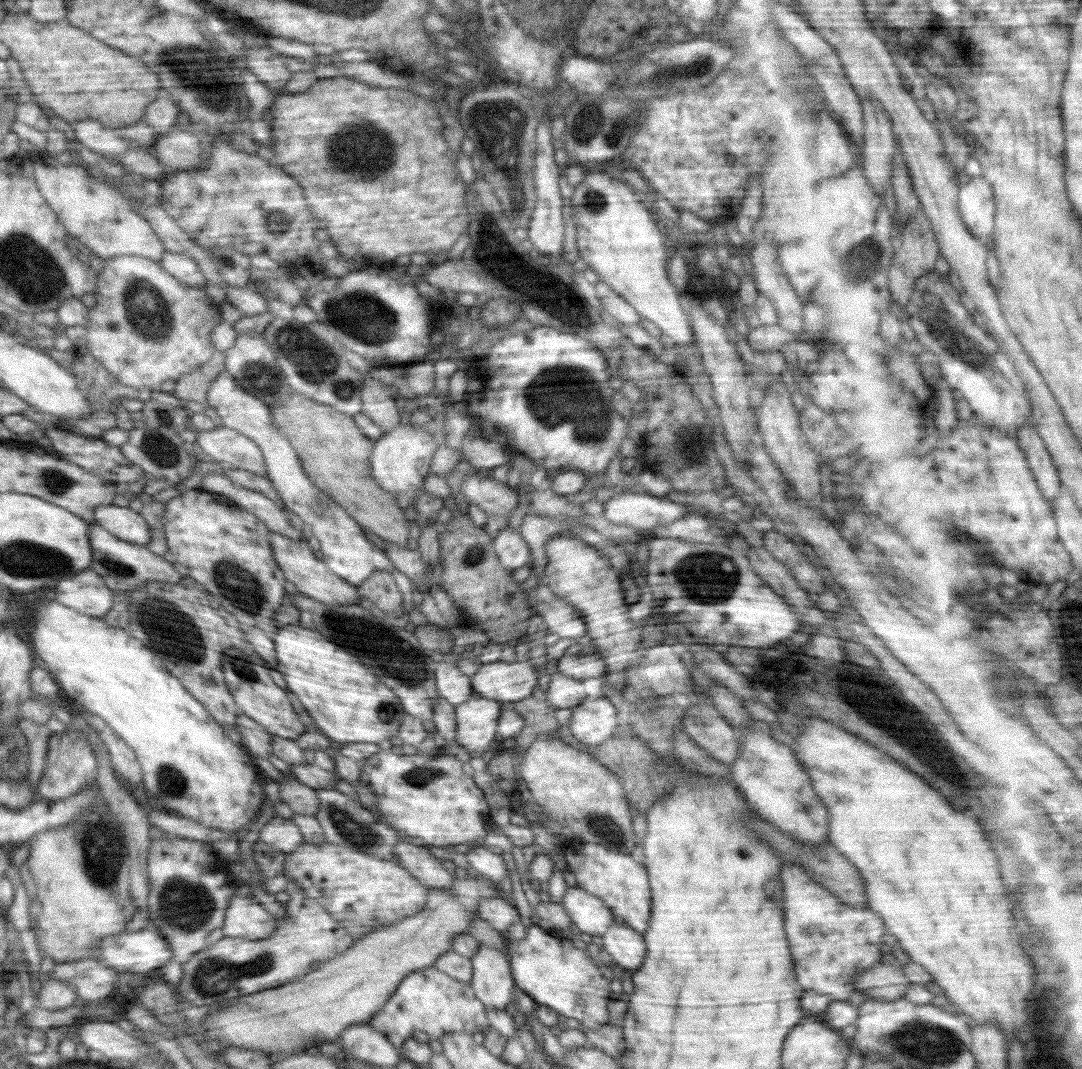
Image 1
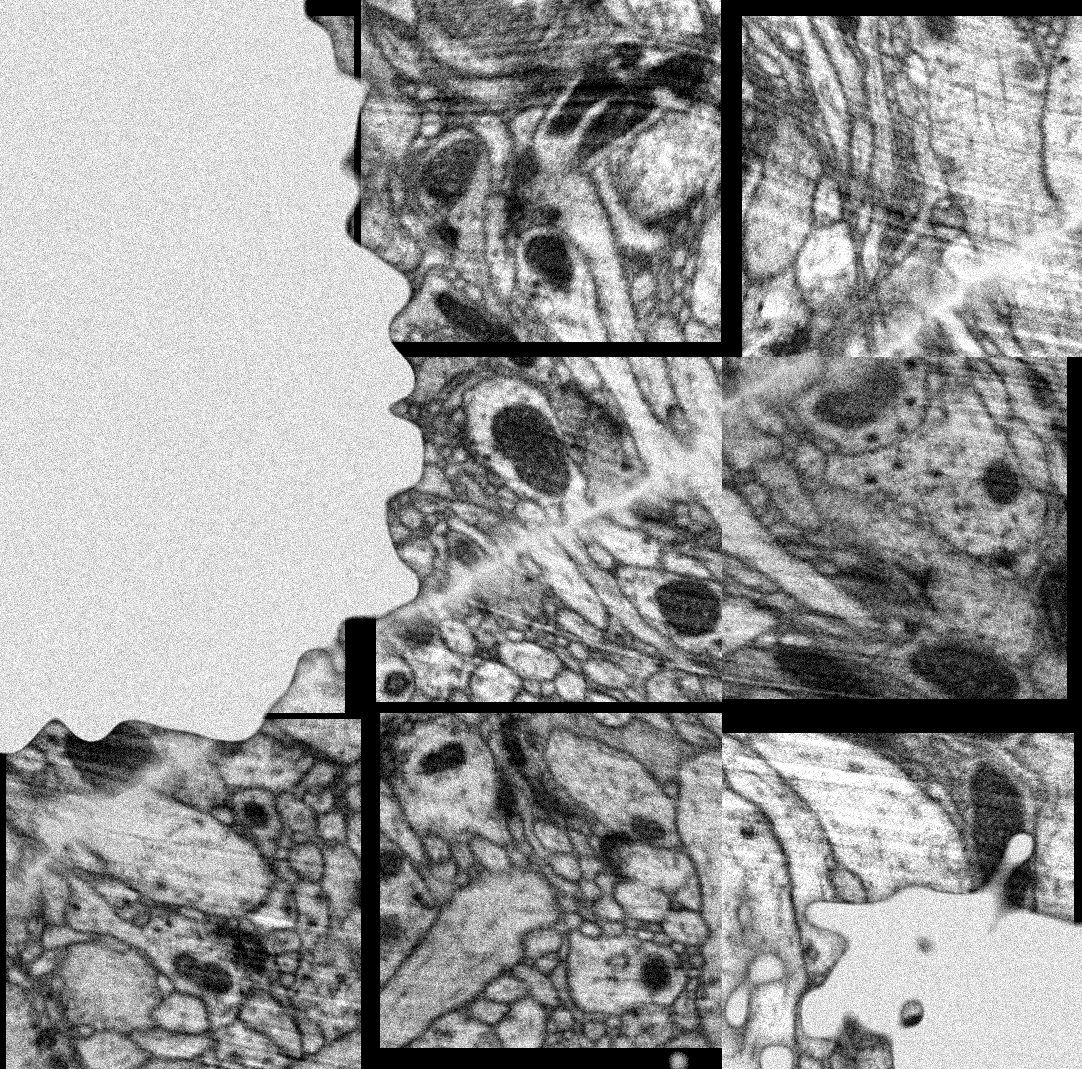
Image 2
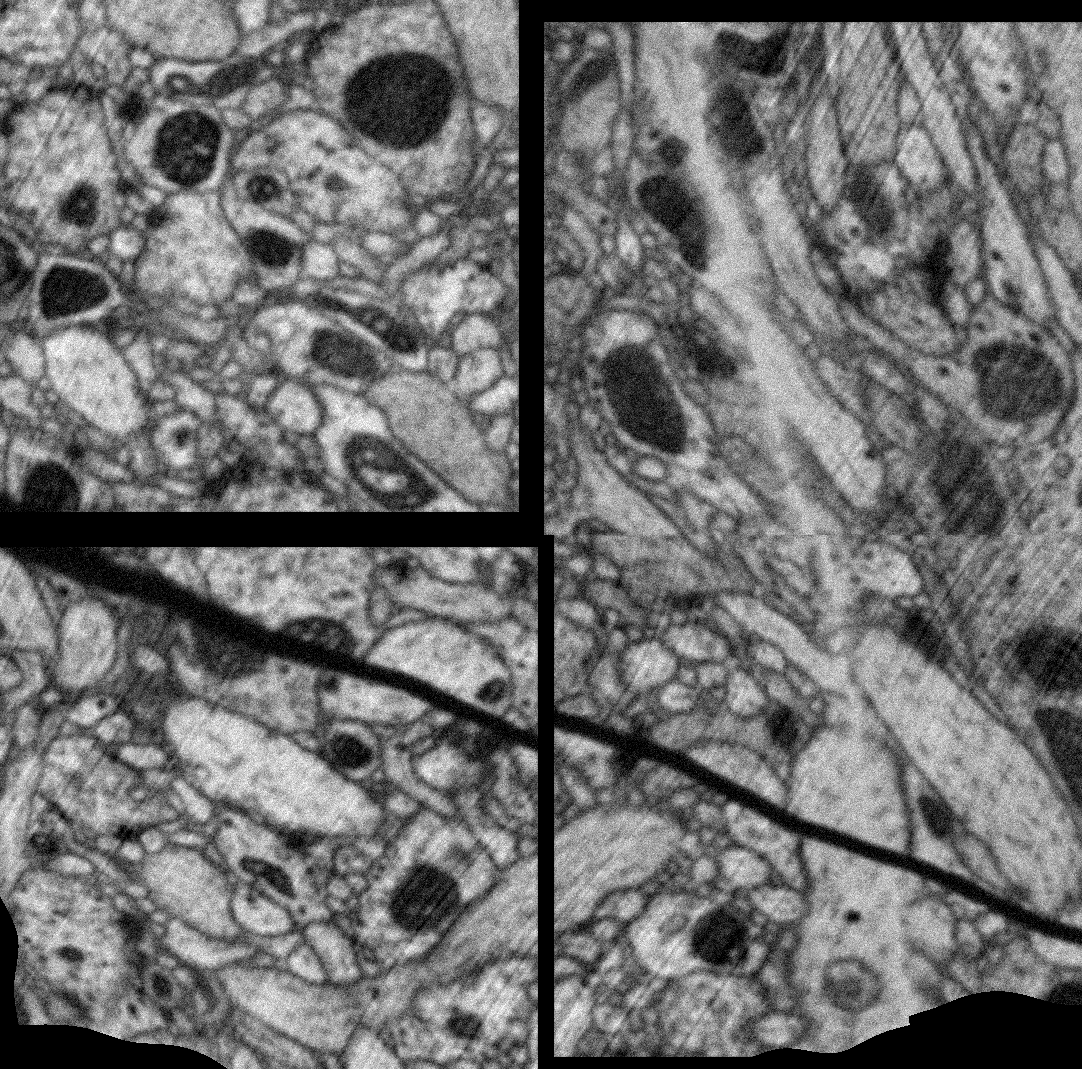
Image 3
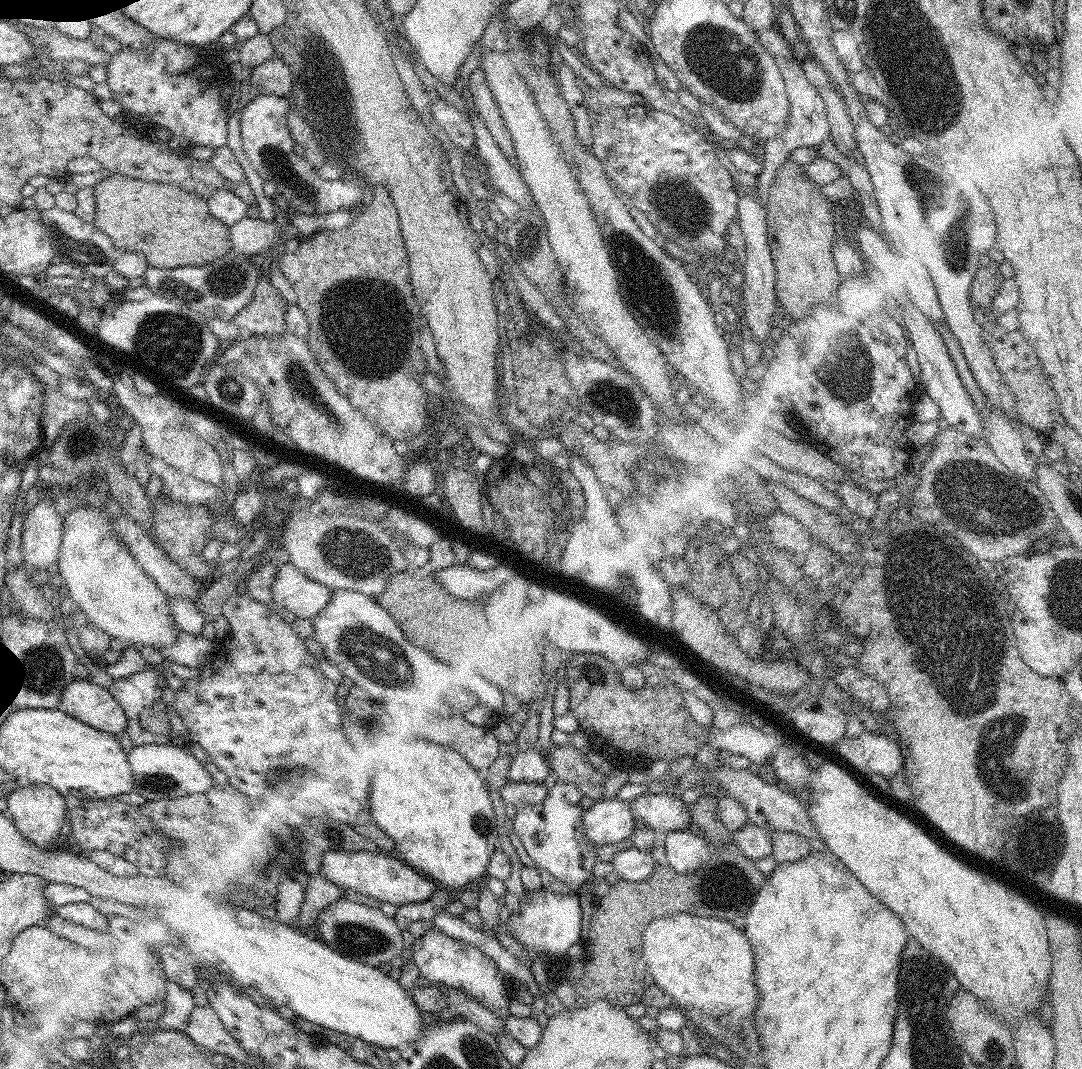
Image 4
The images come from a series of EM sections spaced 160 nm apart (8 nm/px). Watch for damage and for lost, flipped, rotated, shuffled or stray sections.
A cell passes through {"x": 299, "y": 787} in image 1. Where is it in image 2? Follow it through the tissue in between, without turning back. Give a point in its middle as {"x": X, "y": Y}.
{"x": 307, "y": 861}

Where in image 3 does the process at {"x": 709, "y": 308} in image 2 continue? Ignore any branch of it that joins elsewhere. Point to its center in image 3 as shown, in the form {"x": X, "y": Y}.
{"x": 826, "y": 166}

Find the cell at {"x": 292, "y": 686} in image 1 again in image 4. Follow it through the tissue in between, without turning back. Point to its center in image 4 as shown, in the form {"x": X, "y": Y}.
{"x": 440, "y": 815}

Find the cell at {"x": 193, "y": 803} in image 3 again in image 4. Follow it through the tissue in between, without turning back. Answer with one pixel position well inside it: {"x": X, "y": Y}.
{"x": 179, "y": 1002}

